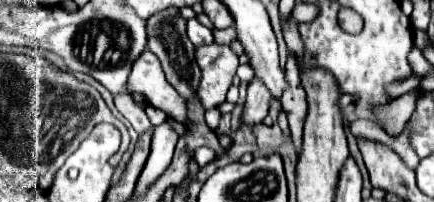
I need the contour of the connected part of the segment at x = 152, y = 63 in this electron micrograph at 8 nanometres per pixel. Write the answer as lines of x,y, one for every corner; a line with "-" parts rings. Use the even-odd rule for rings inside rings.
148,48
134,60
126,92
130,96
140,94
148,106
166,112
176,122
188,122
188,102
168,84
160,62

